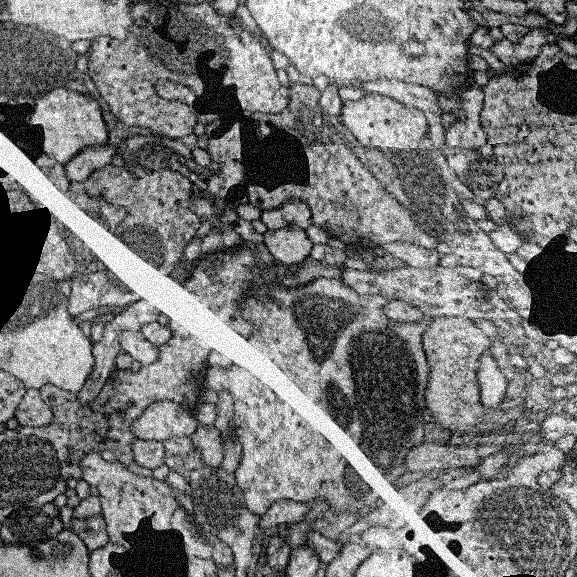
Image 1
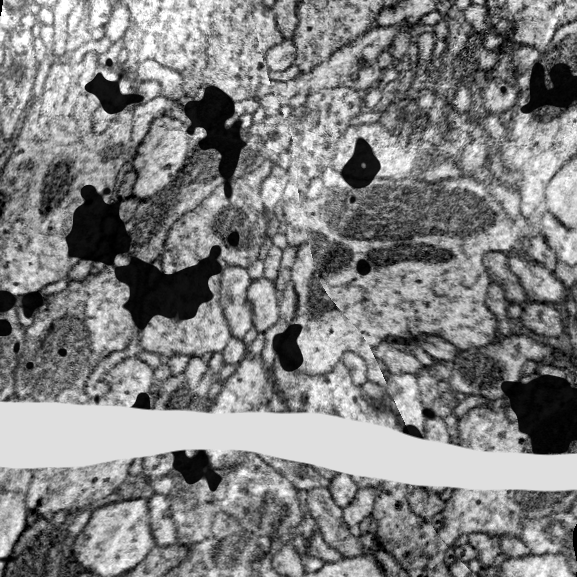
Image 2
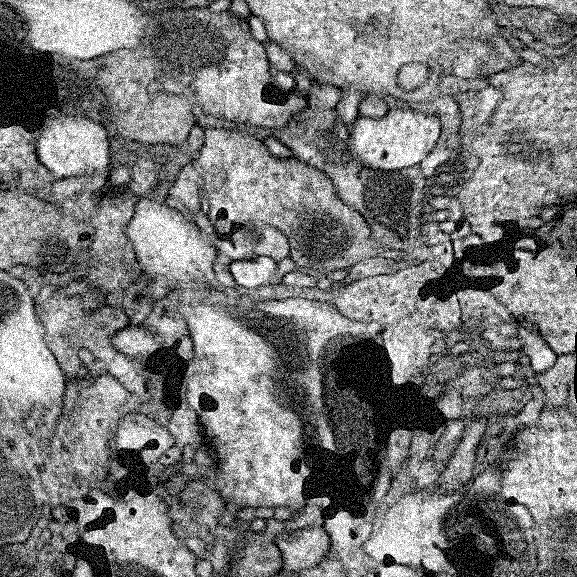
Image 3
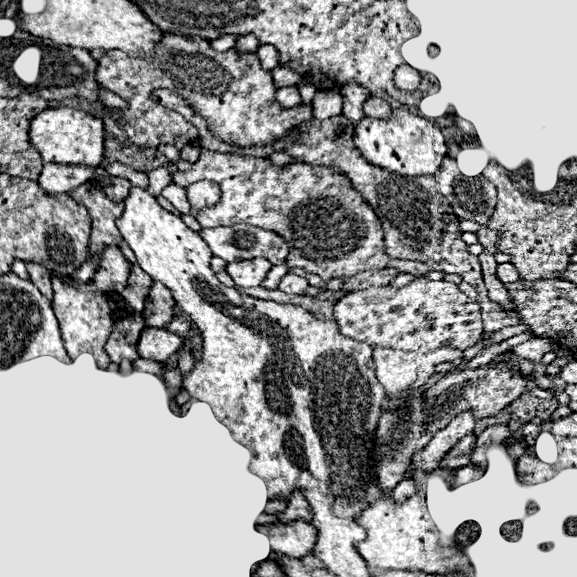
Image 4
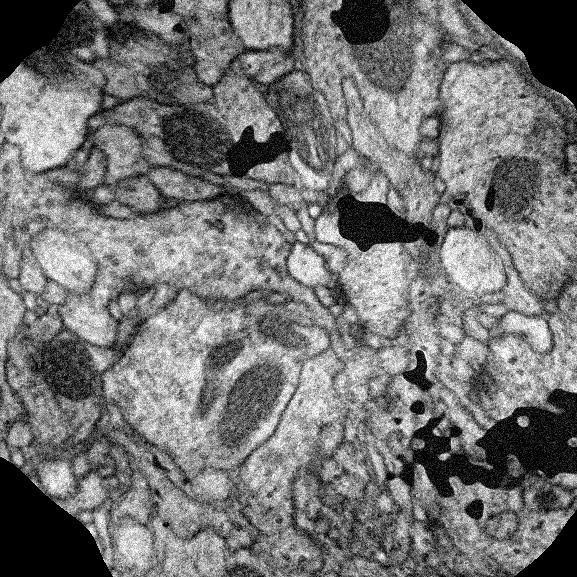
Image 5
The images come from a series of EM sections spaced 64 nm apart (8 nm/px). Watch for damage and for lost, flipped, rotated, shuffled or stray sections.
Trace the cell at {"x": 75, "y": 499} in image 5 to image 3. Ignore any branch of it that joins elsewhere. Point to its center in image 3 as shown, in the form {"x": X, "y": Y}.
{"x": 308, "y": 549}

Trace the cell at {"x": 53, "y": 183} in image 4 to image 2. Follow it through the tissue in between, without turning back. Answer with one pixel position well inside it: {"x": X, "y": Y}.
{"x": 160, "y": 509}

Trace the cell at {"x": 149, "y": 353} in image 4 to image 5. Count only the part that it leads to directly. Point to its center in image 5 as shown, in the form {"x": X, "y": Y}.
{"x": 134, "y": 192}

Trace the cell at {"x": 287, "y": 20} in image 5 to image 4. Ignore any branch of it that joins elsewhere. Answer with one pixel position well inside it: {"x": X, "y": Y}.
{"x": 67, "y": 136}

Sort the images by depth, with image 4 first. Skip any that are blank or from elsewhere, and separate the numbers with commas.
4, 3, 2, 1, 5

